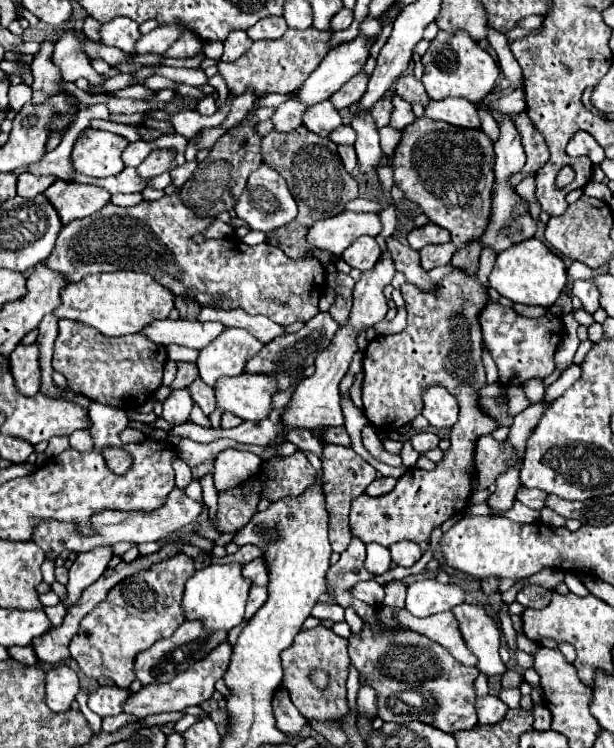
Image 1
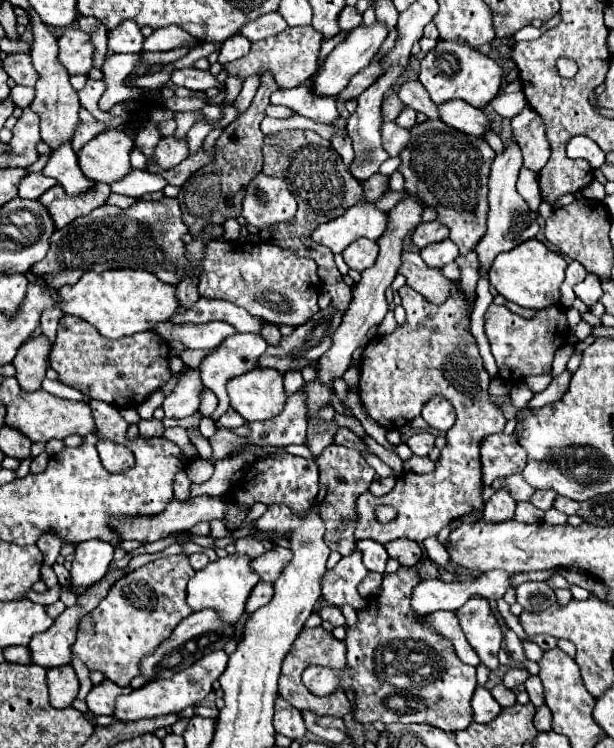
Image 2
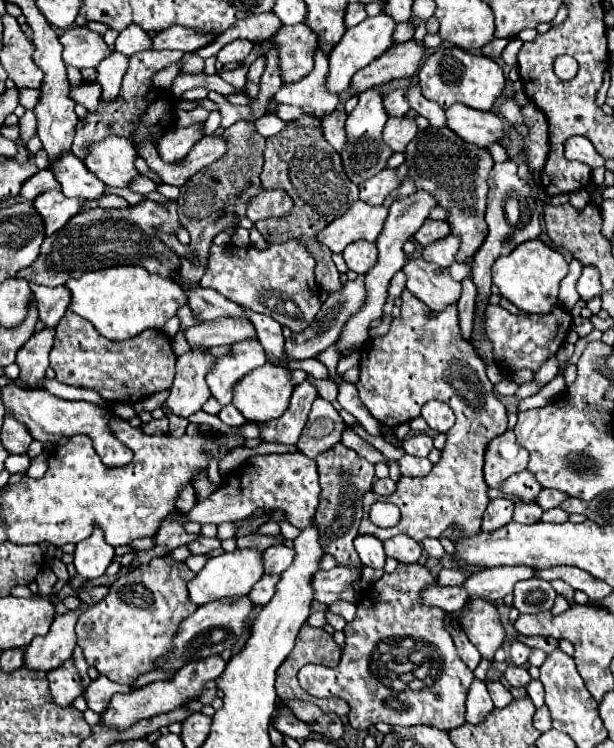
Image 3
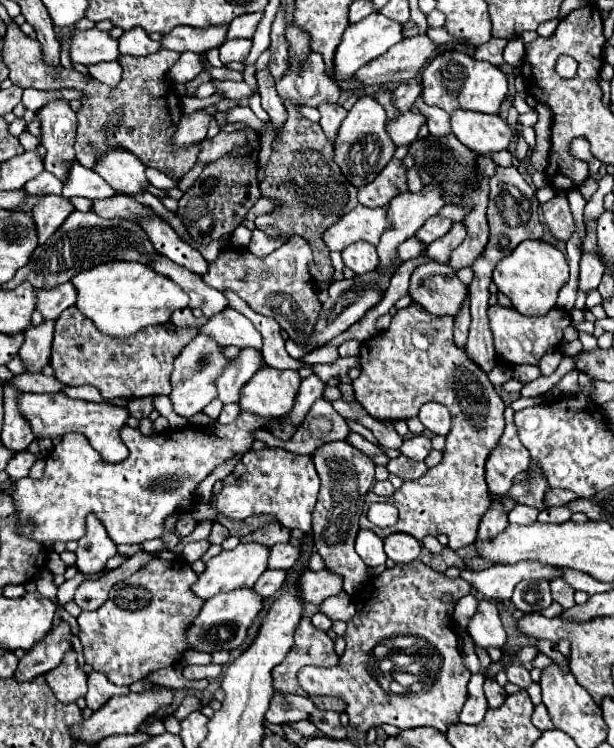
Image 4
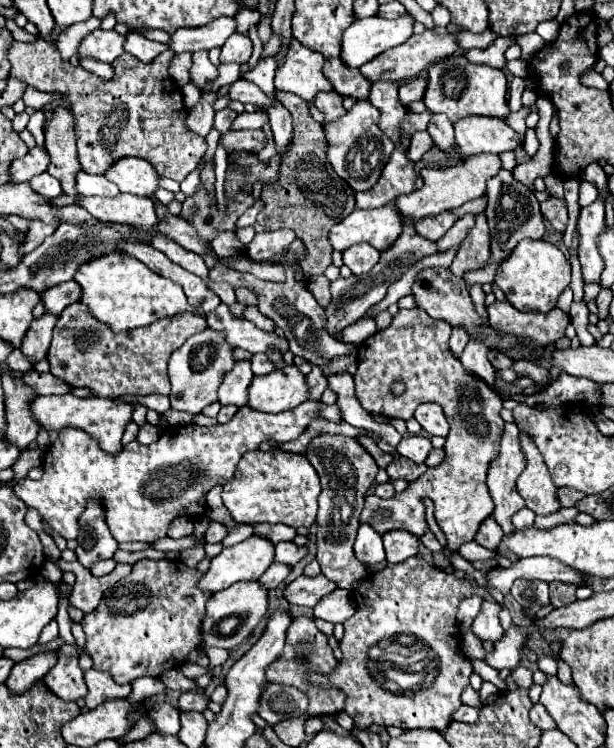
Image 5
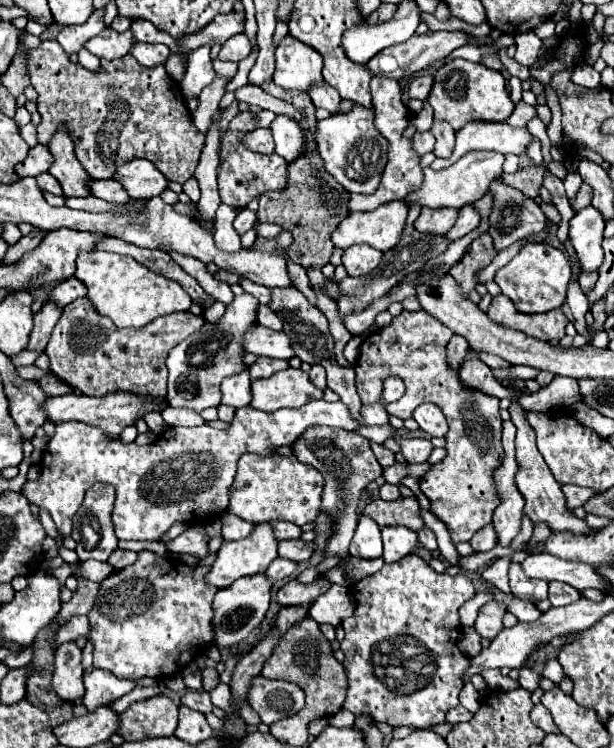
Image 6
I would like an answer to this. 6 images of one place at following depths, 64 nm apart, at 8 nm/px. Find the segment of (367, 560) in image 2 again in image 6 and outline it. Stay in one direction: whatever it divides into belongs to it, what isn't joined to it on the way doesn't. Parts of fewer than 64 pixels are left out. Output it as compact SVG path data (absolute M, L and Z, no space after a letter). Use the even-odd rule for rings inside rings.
M362 516L358 520L354 538L350 542L348 552L358 558L380 558L382 556L382 538L380 538L380 526L370 518Z

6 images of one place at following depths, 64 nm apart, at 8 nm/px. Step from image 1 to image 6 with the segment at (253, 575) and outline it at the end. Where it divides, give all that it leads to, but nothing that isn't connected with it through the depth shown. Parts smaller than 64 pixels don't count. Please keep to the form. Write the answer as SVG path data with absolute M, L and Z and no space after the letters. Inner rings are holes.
M294 538L294 540L282 540L278 544L278 556L280 558L288 558L294 562L304 562L308 560L316 550L314 542L304 542L302 538Z

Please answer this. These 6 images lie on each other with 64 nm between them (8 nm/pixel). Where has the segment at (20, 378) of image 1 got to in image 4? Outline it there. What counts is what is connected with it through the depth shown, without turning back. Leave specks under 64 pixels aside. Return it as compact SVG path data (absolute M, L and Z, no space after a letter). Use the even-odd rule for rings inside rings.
M44 320L40 326L28 326L20 346L20 358L28 372L40 372L50 360L50 346L54 334L54 320Z

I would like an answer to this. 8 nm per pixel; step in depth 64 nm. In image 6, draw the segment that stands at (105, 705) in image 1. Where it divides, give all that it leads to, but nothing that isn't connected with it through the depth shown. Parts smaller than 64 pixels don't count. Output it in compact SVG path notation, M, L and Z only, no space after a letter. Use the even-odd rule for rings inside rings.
M94 668L90 672L84 672L84 686L86 686L86 694L84 694L82 702L88 708L88 712L94 712L98 706L110 704L110 702L122 698L124 694L128 694L136 686L136 682L120 680L106 670Z

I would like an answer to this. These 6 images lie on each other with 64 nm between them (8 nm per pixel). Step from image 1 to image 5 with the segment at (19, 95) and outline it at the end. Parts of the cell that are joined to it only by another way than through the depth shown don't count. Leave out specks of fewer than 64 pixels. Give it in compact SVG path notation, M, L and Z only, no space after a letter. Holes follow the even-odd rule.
M27 86L22 98L24 98L26 106L36 108L36 110L42 110L44 106L60 104L60 102L62 102L62 96L58 96L58 94L42 94L42 92L38 92L38 90L32 86Z

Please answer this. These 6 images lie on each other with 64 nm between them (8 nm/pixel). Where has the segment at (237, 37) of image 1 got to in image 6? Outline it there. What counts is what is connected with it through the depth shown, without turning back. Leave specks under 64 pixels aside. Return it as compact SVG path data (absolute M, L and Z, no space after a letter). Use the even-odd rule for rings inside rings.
M236 34L230 40L224 42L218 58L228 60L228 62L240 62L250 54L250 40L246 34Z

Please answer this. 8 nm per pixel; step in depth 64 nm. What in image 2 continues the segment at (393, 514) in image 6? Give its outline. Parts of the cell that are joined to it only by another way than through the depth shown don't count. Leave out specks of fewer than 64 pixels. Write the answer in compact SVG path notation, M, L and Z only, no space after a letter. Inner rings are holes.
M454 282L452 296L442 304L428 304L416 290L402 286L398 290L402 306L406 310L406 322L396 326L388 336L374 336L360 360L360 400L368 414L386 430L396 430L418 416L424 402L432 396L444 396L456 410L456 424L448 430L448 448L442 448L436 470L430 474L400 474L396 488L376 498L372 492L364 492L358 500L358 526L356 538L372 538L386 544L396 538L408 538L422 542L438 532L456 518L482 512L482 464L480 464L480 442L496 432L504 430L506 418L502 408L490 400L488 384L490 374L482 366L478 346L470 334L468 302ZM390 504L398 510L398 516L390 524L380 524L374 518L374 508Z

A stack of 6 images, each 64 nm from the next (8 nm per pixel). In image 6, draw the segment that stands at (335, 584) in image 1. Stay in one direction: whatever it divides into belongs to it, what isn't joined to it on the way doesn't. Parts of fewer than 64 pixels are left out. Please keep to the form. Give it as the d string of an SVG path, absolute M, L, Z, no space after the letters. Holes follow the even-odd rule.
M290 580L286 584L282 584L276 592L276 602L280 606L296 606L296 604L312 604L312 600L316 600L316 596L320 596L320 592L328 590L330 584L324 580L316 580L312 584L300 584L296 580Z

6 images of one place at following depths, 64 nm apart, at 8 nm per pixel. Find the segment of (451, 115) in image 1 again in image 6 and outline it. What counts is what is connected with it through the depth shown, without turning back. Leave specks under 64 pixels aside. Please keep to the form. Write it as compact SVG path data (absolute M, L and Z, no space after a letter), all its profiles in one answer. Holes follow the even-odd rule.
M472 122L456 132L455 138L454 156L447 159L436 158L430 165L433 170L439 171L451 166L464 152L470 150L492 150L500 154L520 156L532 142L532 134L528 132L528 128L512 128L506 122Z

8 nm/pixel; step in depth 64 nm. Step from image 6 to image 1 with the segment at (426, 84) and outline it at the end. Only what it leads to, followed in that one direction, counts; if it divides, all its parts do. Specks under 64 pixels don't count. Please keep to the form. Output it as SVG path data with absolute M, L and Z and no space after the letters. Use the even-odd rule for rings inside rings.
M382 98L382 100L372 108L372 116L374 116L374 120L376 120L378 128L388 126L392 110L394 110L394 106L392 106L392 100L388 100L388 98Z

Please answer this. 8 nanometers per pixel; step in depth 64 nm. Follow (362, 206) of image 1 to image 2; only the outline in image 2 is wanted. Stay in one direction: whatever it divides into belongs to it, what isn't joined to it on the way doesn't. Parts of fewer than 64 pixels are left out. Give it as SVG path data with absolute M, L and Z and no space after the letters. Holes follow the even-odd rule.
M405 189L401 192L393 192L389 190L388 192L386 192L386 194L384 194L383 198L381 198L374 205L378 209L384 212L388 212L406 195L408 195L408 192Z

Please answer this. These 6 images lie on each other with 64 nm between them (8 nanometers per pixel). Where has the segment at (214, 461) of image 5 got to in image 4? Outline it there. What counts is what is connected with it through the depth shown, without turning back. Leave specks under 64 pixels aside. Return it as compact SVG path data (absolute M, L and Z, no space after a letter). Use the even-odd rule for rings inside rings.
M240 412L240 416L230 424L210 424L210 426L184 426L176 430L164 430L152 438L144 438L140 430L122 428L122 440L128 446L128 458L110 464L100 458L100 454L90 446L88 438L84 434L66 434L50 452L46 458L46 470L40 480L32 478L20 478L14 486L14 504L16 514L20 516L20 530L26 536L32 536L40 542L70 542L80 540L84 536L84 520L90 512L96 512L100 522L104 524L108 536L116 544L140 544L144 540L160 538L164 534L164 522L170 514L178 512L182 502L196 502L196 488L198 484L214 472L216 466L228 462L234 456L240 456L252 448L254 432L256 430L272 430L278 424L282 424L282 418L264 418L252 412Z

